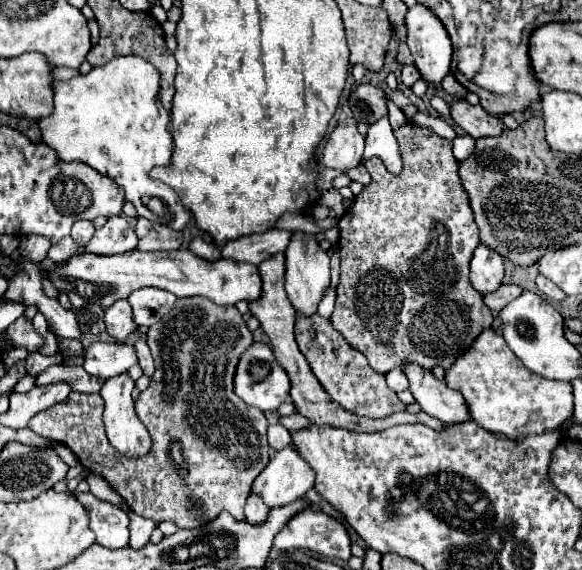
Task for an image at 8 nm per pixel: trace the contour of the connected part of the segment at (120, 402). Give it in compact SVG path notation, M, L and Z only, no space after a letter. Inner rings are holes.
M123 373L123 375L117 375L117 377L111 377L103 383L99 395L103 397L105 401L105 411L103 411L103 421L105 421L105 429L107 429L107 437L109 437L109 443L125 457L143 457L151 451L151 437L145 429L145 425L137 419L135 415L135 409L133 409L133 399L131 399L131 393L133 393L133 387L135 387L135 381Z

